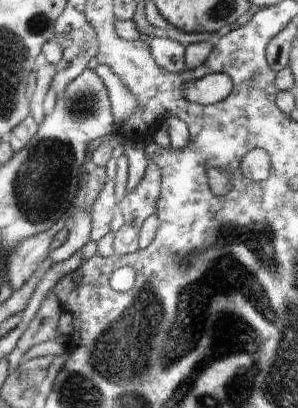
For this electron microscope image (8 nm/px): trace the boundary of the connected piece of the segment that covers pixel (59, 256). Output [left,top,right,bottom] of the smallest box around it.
[45,208,91,267]

